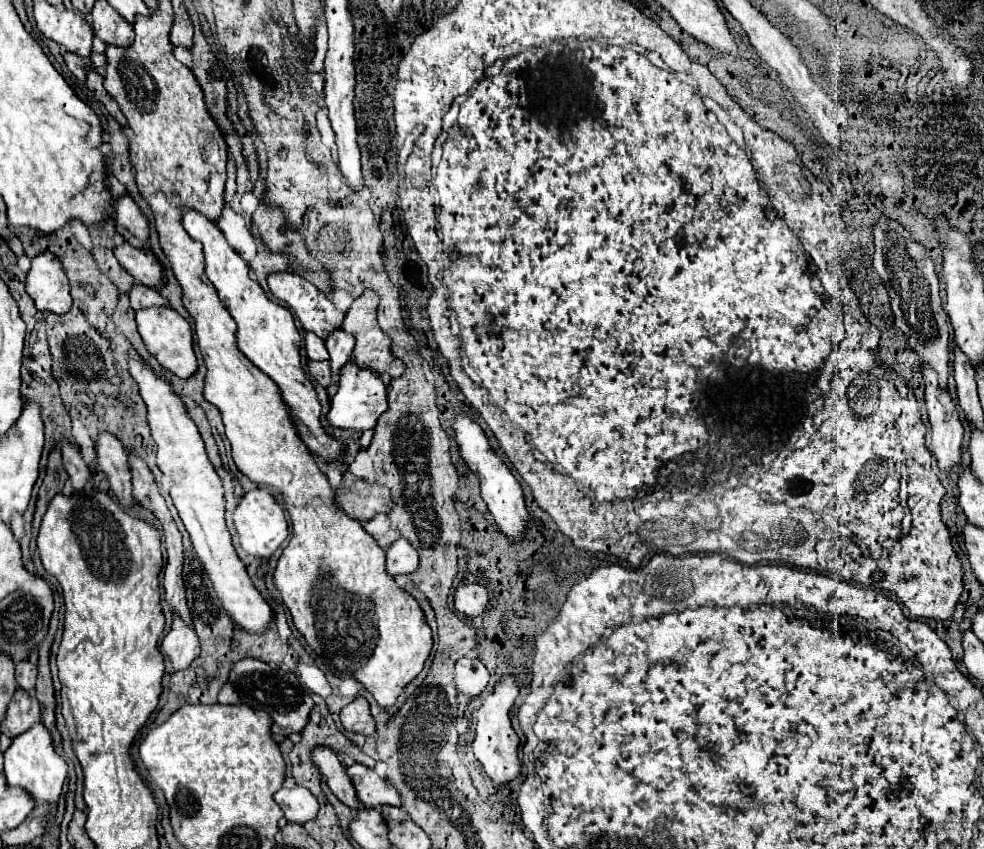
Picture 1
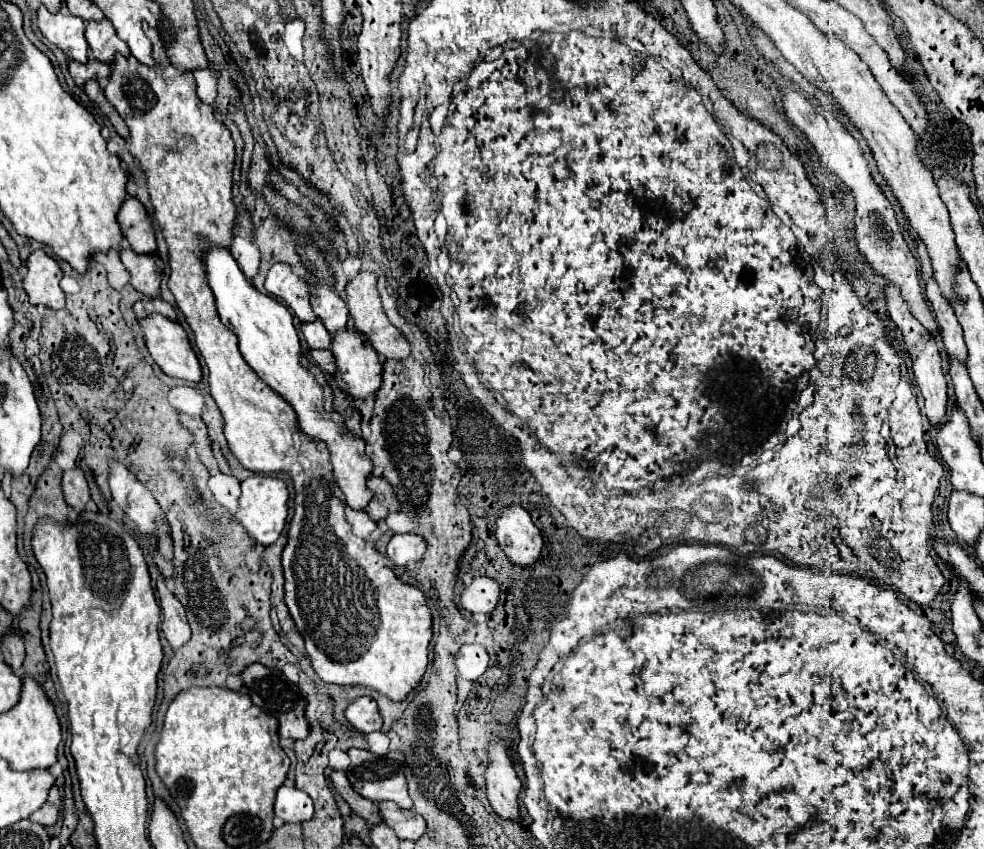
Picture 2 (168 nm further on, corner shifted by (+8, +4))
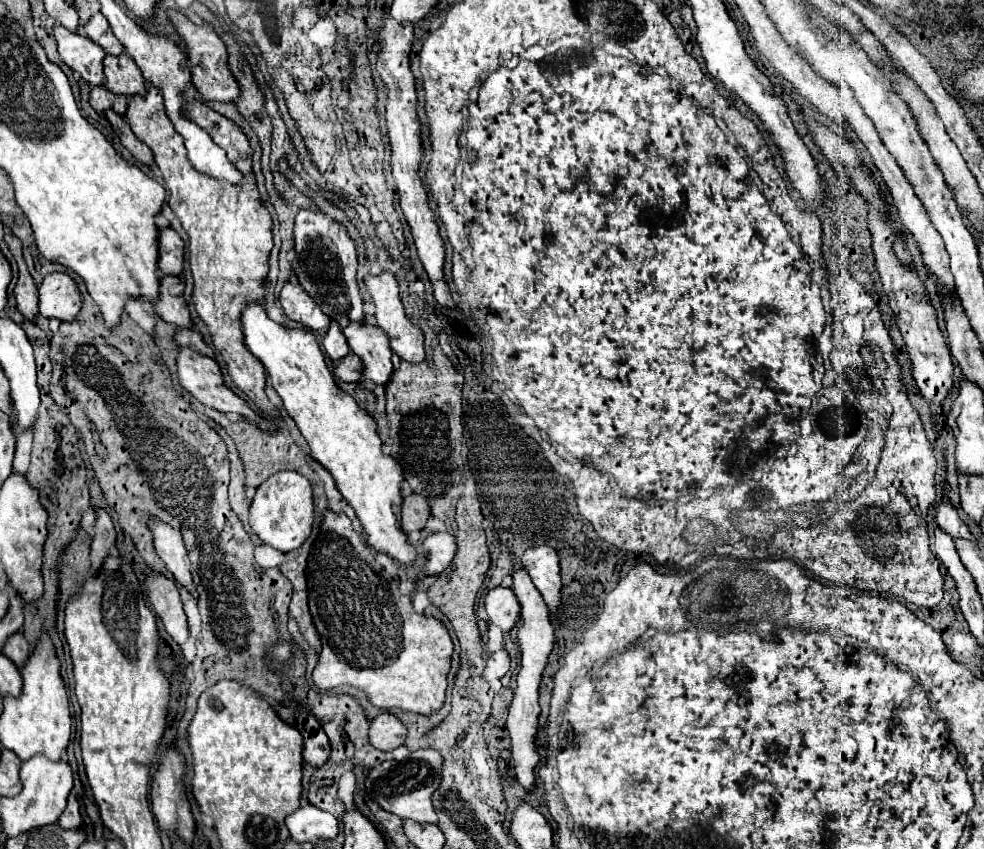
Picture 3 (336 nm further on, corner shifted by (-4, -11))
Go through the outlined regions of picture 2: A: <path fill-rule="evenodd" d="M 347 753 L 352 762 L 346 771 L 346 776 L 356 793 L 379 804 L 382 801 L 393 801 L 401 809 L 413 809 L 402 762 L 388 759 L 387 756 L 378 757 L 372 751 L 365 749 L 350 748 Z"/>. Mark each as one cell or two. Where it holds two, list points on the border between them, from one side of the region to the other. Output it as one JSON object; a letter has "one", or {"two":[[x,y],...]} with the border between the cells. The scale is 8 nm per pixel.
{"A":"one"}

